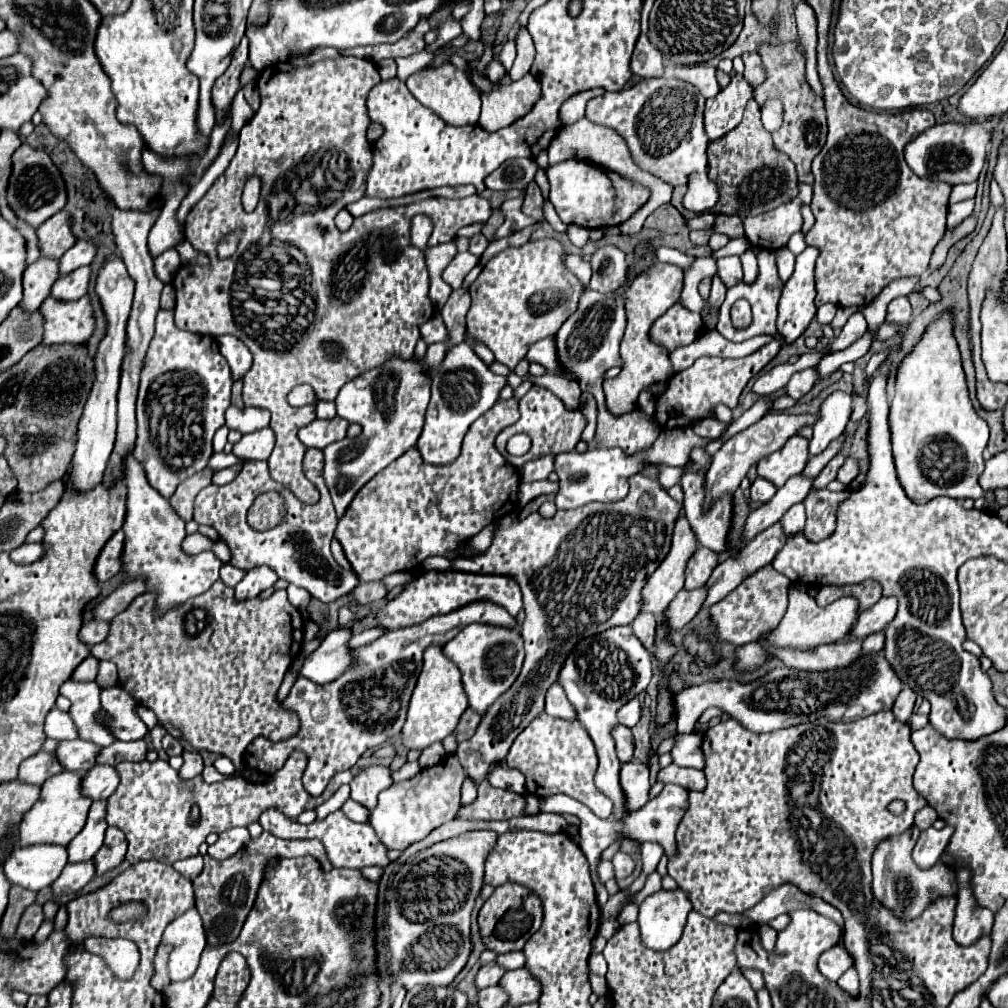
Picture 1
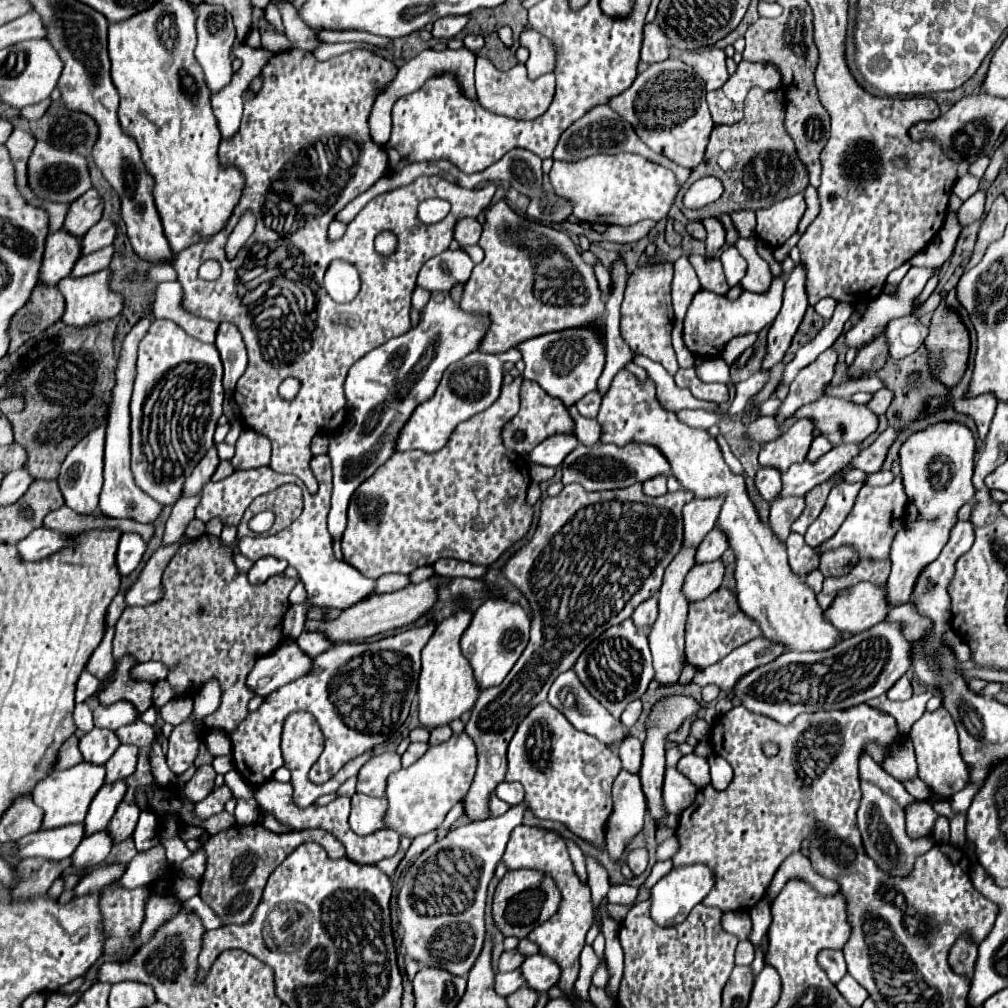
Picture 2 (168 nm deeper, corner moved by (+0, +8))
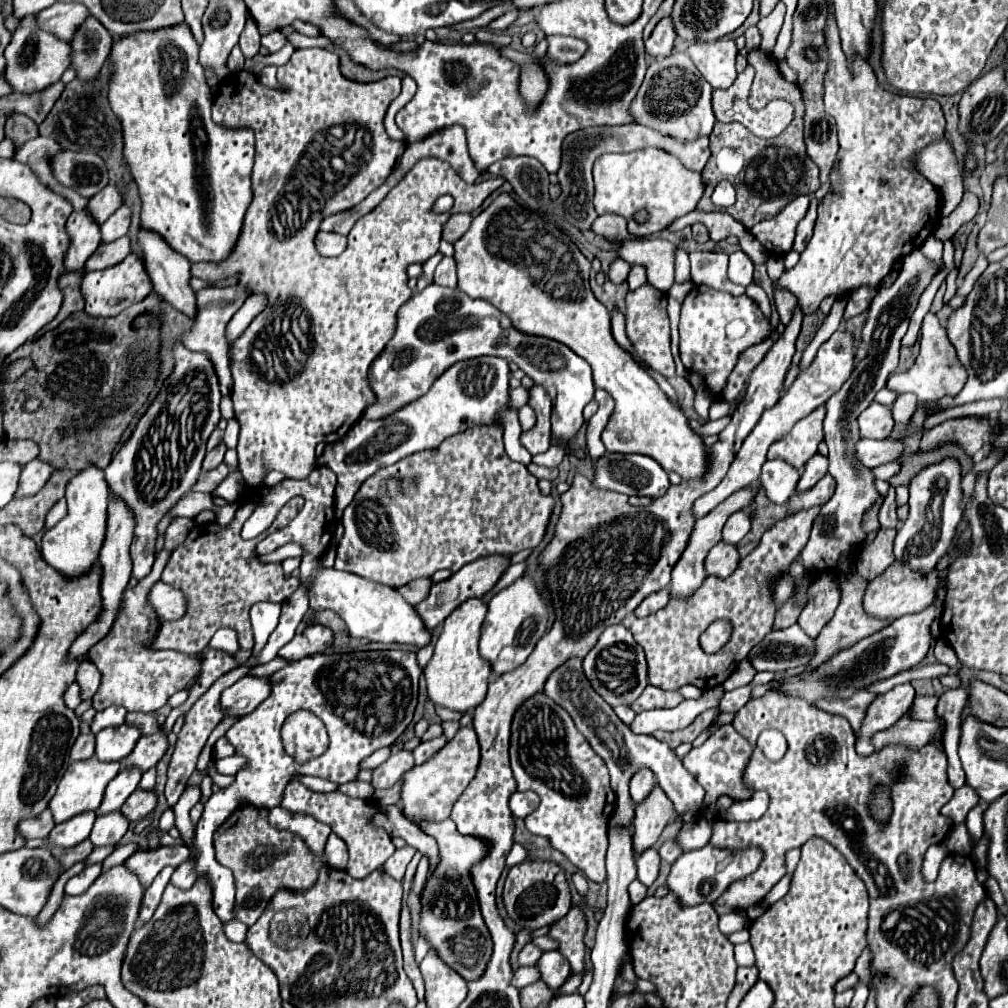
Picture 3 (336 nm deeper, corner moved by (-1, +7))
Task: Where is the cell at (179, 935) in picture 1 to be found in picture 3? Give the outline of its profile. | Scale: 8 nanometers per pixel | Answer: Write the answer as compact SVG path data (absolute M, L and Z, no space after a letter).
M231 919L231 921L225 921L223 923L223 933L227 935L229 941L241 943L243 941L243 935L247 933L247 927L243 923L239 923L237 919Z

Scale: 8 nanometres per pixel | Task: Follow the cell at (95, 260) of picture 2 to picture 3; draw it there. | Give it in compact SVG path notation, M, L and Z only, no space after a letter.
M121 237L113 243L101 243L97 247L97 251L87 259L85 269L87 271L95 271L95 269L107 269L111 265L121 263L127 255L131 253L131 245L129 245L129 237Z

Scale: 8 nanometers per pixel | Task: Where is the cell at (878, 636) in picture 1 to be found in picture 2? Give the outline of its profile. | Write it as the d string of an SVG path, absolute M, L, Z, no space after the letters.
M908 602L908 604L902 604L902 606L894 606L886 618L888 622L898 622L904 626L904 634L908 640L916 642L916 640L922 640L930 630L932 630L932 622L918 614L918 610L914 610L914 604Z

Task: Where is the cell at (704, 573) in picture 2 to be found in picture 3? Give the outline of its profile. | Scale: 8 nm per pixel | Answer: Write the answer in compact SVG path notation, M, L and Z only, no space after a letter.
M717 543L707 559L705 559L705 571L707 571L707 577L717 577L717 579L725 579L729 577L739 565L739 553L733 545L729 543Z

